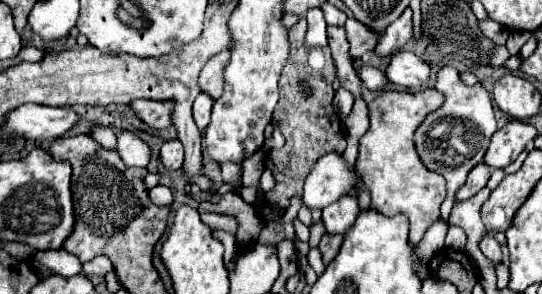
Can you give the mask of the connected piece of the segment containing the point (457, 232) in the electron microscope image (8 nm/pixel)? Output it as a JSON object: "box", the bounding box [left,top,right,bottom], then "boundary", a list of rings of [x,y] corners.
{"box":[445,226,467,251],"boundary":[[[450,226],[445,239],[445,247],[464,251],[466,243],[467,236],[464,230],[458,226]]]}

